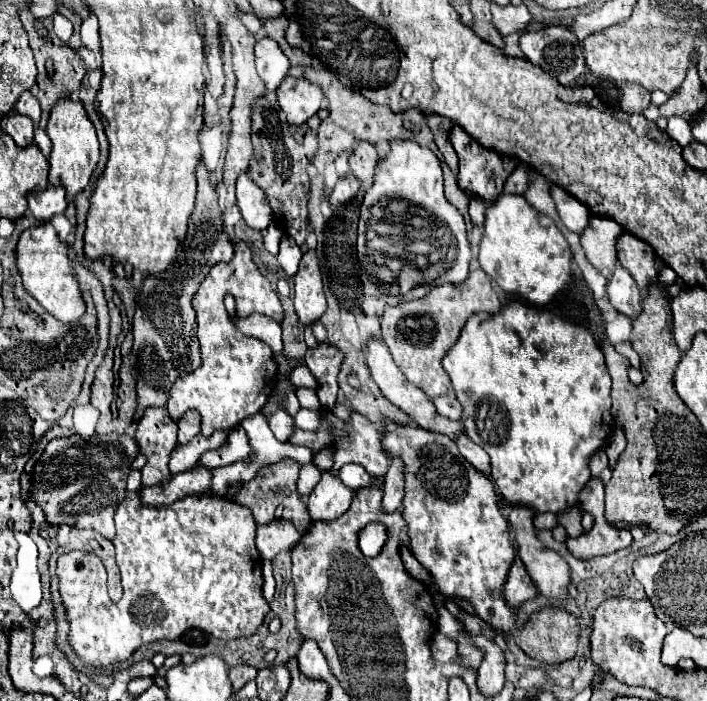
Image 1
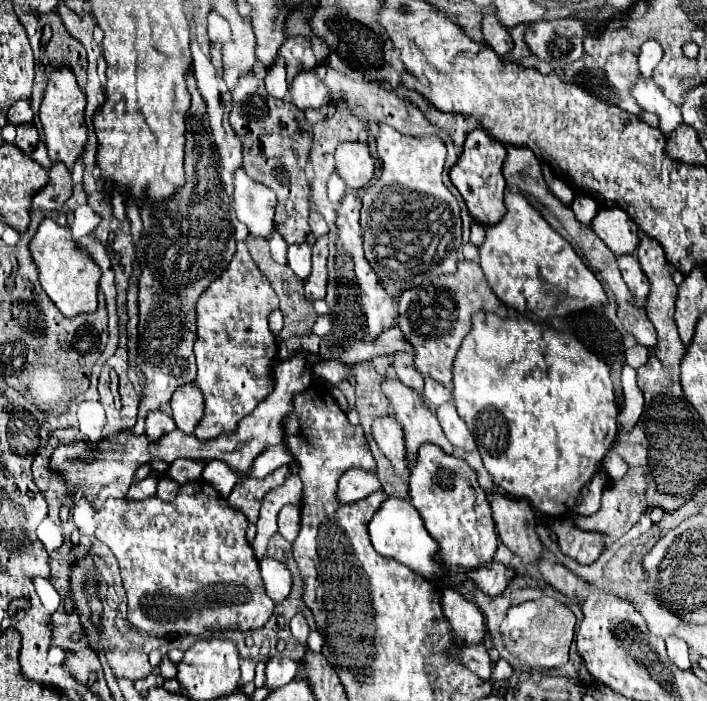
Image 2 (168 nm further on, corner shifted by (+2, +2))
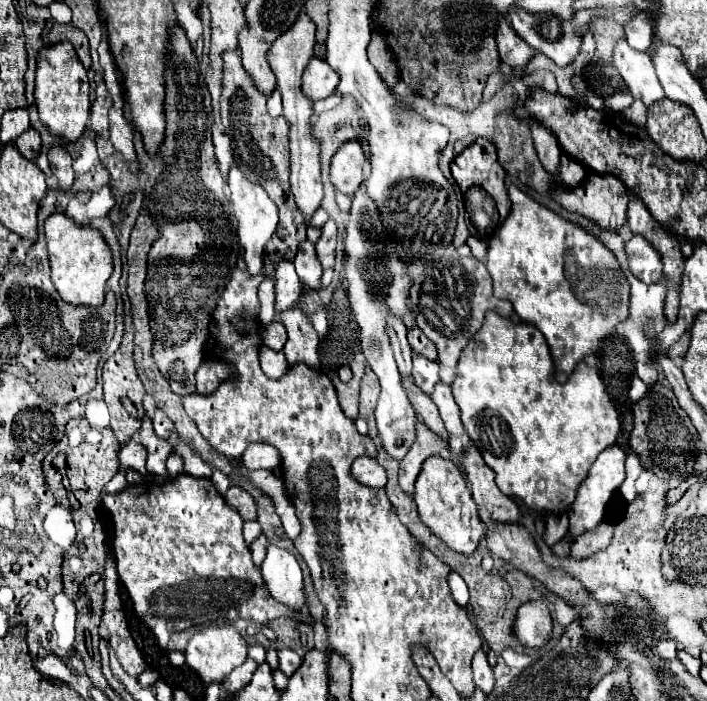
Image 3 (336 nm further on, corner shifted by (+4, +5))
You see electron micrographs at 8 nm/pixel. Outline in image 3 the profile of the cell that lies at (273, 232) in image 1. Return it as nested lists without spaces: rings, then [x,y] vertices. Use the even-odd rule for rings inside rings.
[[[278,261],[276,265],[276,279],[278,279],[278,287],[276,287],[276,301],[275,301],[275,316],[279,315],[286,309],[291,308],[299,301],[300,298],[300,279],[294,271],[292,261]]]

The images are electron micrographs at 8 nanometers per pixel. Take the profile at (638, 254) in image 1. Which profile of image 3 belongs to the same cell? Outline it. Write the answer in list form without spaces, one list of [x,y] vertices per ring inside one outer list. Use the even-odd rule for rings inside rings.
[[[590,173],[586,177],[586,181],[578,189],[572,189],[572,191],[558,189],[558,203],[566,211],[576,213],[576,215],[582,215],[582,217],[594,221],[602,229],[618,231],[626,223],[628,191],[626,191],[626,187],[620,181],[616,181],[616,177],[598,177],[596,173]]]

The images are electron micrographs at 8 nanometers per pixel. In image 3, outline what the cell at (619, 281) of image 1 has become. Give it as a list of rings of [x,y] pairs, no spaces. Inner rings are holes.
[[[634,235],[626,243],[626,255],[630,263],[630,271],[644,283],[658,283],[662,279],[662,263],[658,261],[658,253],[654,253],[652,245],[646,239]]]

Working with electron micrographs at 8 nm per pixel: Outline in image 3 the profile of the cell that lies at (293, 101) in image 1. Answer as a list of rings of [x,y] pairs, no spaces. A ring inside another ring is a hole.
[[[312,59],[310,65],[304,69],[302,75],[302,93],[312,99],[312,101],[320,101],[326,99],[328,95],[334,93],[338,85],[338,75],[334,73],[334,69],[330,69],[330,65],[326,65],[324,59]]]

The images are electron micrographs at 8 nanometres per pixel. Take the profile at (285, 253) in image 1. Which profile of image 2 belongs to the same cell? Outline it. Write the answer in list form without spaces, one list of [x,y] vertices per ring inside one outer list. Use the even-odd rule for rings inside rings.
[[[306,242],[288,246],[288,266],[302,280],[306,280],[306,276],[310,274],[310,266],[312,266],[310,258],[312,258],[312,250],[310,250],[310,246]]]

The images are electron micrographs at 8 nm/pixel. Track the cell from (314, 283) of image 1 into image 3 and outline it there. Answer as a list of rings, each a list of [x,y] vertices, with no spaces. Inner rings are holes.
[[[328,219],[326,225],[322,227],[322,235],[316,243],[316,253],[318,253],[318,261],[322,263],[322,269],[330,269],[334,265],[334,257],[336,257],[336,223],[332,219]]]

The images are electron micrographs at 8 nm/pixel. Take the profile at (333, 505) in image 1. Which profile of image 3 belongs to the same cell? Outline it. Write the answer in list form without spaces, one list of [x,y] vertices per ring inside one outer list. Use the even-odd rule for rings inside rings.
[[[358,457],[352,463],[350,473],[358,483],[362,483],[366,487],[384,487],[386,485],[386,471],[382,469],[382,465],[378,465],[376,459]]]

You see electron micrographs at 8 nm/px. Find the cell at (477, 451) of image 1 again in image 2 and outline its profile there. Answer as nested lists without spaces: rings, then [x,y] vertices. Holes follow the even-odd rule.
[[[448,402],[442,404],[440,408],[436,408],[436,418],[446,434],[446,438],[456,446],[456,448],[464,448],[464,450],[476,450],[476,442],[472,438],[472,434],[468,432],[466,422],[460,418],[460,414],[456,412],[456,404]]]

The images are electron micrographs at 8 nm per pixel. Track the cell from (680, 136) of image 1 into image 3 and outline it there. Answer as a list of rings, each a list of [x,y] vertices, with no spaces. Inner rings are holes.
[[[618,41],[614,49],[614,67],[622,75],[630,95],[642,99],[644,105],[654,105],[664,99],[662,83],[656,77],[648,53],[634,51],[626,41]]]

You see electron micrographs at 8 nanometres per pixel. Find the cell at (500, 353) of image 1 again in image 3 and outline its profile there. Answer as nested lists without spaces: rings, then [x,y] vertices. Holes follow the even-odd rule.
[[[488,311],[482,327],[464,347],[452,395],[460,407],[464,429],[480,449],[486,465],[496,473],[496,485],[504,495],[520,497],[536,511],[568,511],[576,497],[578,485],[586,479],[596,457],[616,443],[620,417],[596,369],[584,361],[568,375],[566,383],[556,381],[556,369],[544,335],[530,323],[512,321]]]

